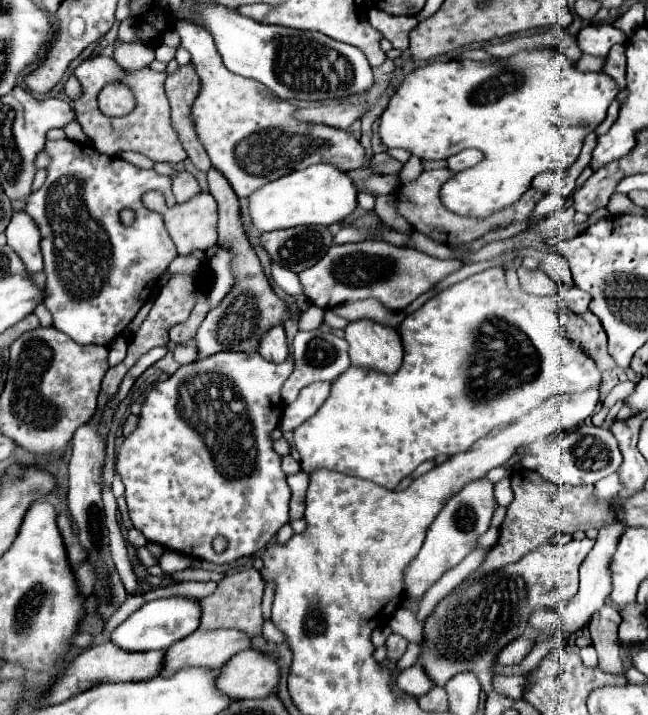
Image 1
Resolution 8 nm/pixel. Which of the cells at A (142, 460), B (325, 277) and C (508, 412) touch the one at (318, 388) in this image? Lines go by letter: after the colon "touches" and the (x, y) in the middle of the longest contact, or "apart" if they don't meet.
A: touches (281, 415)
B: apart
C: touches (317, 409)

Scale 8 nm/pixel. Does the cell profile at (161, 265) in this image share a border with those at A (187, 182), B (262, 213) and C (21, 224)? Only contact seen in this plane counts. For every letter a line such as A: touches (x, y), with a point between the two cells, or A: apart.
A: touches (172, 190)
B: apart
C: touches (39, 234)

